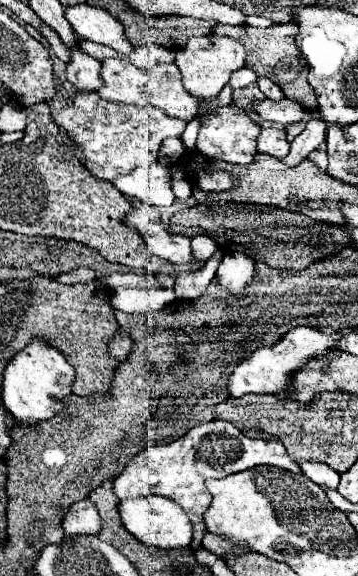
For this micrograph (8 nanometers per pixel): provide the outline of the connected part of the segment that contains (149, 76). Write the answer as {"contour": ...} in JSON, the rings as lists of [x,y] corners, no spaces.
{"contour":[[[107,59],[107,61],[103,61],[101,77],[103,77],[103,89],[99,89],[99,95],[107,101],[139,105],[139,107],[145,107],[145,105],[159,107],[165,113],[171,113],[171,117],[179,117],[183,121],[191,121],[199,107],[195,97],[189,97],[189,93],[183,89],[183,81],[179,77],[179,69],[175,63],[157,65],[149,71],[145,71],[127,61],[121,61],[121,59]]]}

